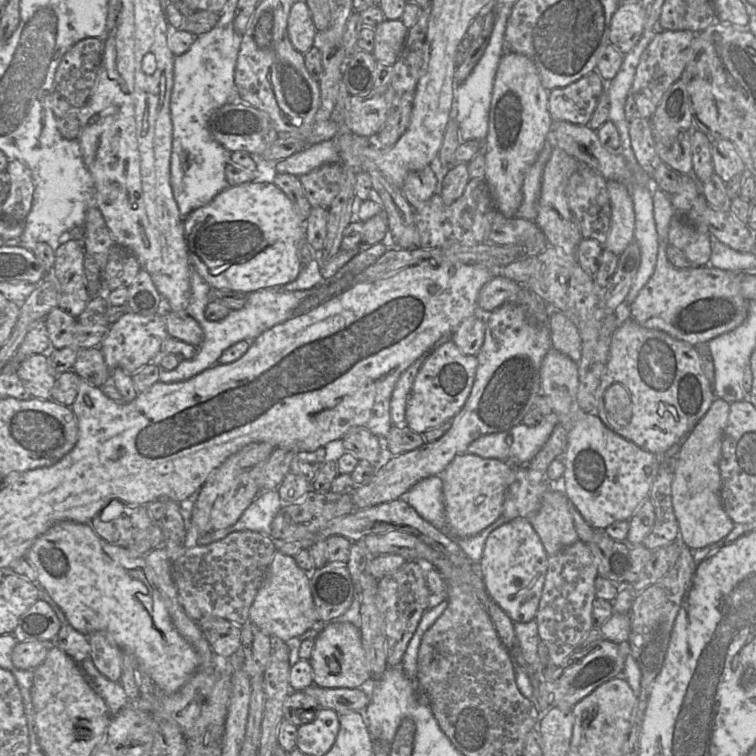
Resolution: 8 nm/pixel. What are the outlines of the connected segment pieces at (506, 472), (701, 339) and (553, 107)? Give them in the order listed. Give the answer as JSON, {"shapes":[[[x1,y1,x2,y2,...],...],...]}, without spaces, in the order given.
{"shapes":[[[468,452,455,456,440,475,443,482,446,527,451,537,474,536,502,515,505,492,514,480,516,467,518,466,502,460,482,458]],[[659,241,657,262,654,272,635,300,629,305,630,318,645,328,666,332,675,339,693,346,708,343,715,337,730,332,740,326,748,314,749,300,745,299,735,283,736,272,721,270,711,265,676,268,668,260,668,241]],[[594,70,579,80,562,88,549,91,548,109,553,122,566,121,577,125,587,125,597,106,599,97,606,89,606,82,600,74]]]}

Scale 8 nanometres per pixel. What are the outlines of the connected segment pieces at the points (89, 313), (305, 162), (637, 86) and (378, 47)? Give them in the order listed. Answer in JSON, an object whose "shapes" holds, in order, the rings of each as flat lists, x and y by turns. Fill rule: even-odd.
{"shapes":[[[100,293,91,297,79,316,71,316,57,307,52,309,45,318,51,348,99,347,110,327,106,318,108,305,105,294]],[[334,139,321,141,278,160,272,167,276,173,288,173,297,177,307,174,326,163,340,162]],[[661,30,643,51,630,89,640,117,650,119,663,95,680,79,690,59,691,43,695,36,687,30]],[[385,19,377,25,372,51,375,60,393,65,404,46,408,30,401,19]]]}

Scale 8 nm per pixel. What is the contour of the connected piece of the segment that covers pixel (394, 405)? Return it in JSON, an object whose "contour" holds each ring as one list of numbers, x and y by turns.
{"contour":[[447,333,438,339,432,347,427,349,411,366,399,377,390,399,390,417,392,425,398,428,407,426,405,419,406,404,411,392,414,379,424,361,441,345,452,340,452,333]]}

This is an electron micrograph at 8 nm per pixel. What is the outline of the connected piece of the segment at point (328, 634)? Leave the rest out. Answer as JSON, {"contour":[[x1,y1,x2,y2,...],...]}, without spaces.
{"contour":[[350,622,326,626,315,638,310,657,313,684,324,688,364,688,371,681,371,668,362,645,361,632]]}

